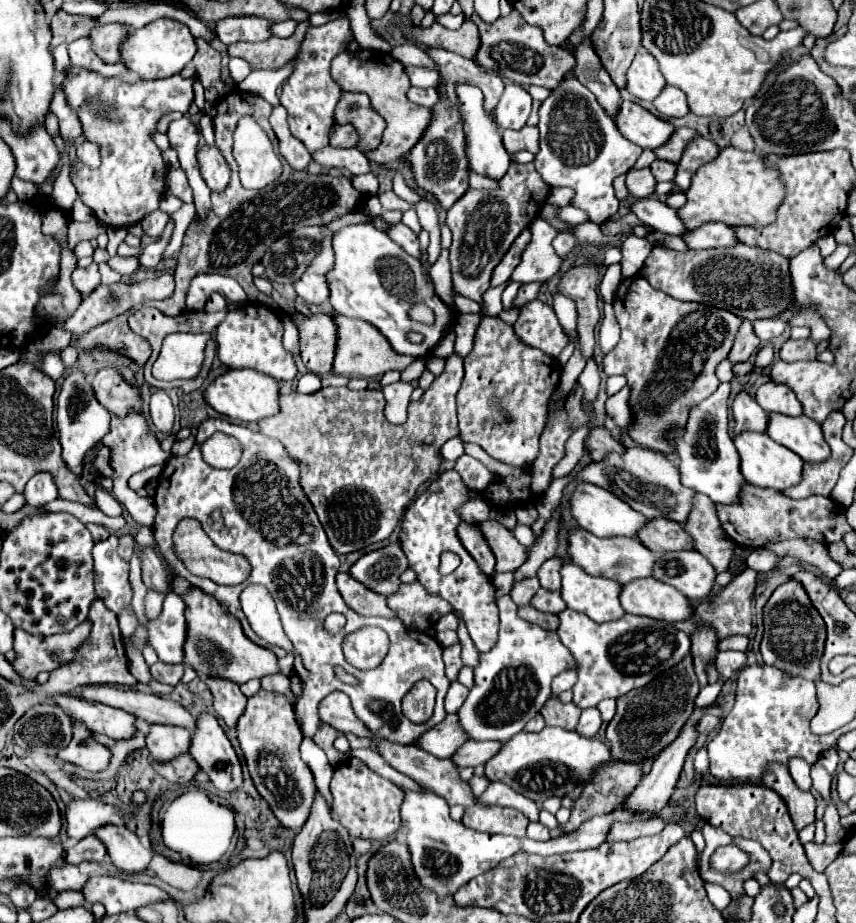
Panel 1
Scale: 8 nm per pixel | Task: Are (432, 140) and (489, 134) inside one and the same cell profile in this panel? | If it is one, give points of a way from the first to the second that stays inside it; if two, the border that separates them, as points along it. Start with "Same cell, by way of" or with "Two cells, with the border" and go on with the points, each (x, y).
Two cells, with the border (471, 171), (468, 153), (465, 151), (466, 135), (456, 86), (467, 84), (479, 88), (484, 95), (483, 107), (485, 113), (494, 118)

